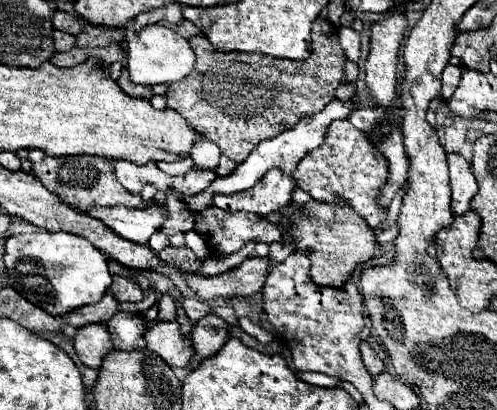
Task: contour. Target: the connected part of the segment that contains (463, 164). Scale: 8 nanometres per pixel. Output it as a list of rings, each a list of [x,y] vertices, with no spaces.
[[[448,154],[448,166],[450,166],[452,210],[454,214],[464,214],[470,208],[470,200],[478,190],[472,166],[460,154]]]

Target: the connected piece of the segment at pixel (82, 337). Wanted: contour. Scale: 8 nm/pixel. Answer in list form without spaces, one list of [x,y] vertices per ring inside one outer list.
[[[90,324],[82,326],[74,336],[74,350],[80,356],[82,364],[86,364],[92,370],[98,370],[104,356],[112,350],[112,340],[108,336],[106,326],[102,324]]]

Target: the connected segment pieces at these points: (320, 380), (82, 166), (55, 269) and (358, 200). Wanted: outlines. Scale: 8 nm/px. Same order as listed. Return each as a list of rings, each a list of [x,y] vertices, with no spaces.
[[[296,372],[296,376],[302,382],[308,382],[312,386],[326,386],[326,388],[340,386],[340,380],[338,378],[332,378],[332,376],[326,376],[326,374],[318,374],[318,372]]]
[[[28,150],[28,158],[32,164],[34,176],[54,192],[62,202],[86,212],[96,206],[126,206],[126,208],[144,208],[148,204],[142,202],[140,194],[130,194],[118,180],[112,170],[114,160],[100,160],[92,156],[46,156],[42,150]]]
[[[68,232],[8,236],[4,264],[10,286],[52,316],[62,316],[74,308],[94,304],[112,284],[106,256],[82,236],[72,236]]]
[[[334,120],[326,130],[324,142],[298,162],[292,176],[296,178],[298,188],[318,201],[323,201],[323,188],[336,190],[338,196],[354,204],[372,228],[378,228],[386,220],[386,210],[380,212],[380,206],[376,204],[376,192],[380,192],[384,180],[388,178],[388,164],[384,162],[382,152],[348,120]]]

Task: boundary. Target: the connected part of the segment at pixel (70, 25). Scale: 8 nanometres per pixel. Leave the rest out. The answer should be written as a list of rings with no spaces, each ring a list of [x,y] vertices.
[[[60,10],[54,12],[52,24],[54,24],[56,30],[62,30],[62,32],[68,32],[68,34],[74,34],[74,36],[82,30],[82,22],[76,16],[72,16],[68,12],[60,12]]]

